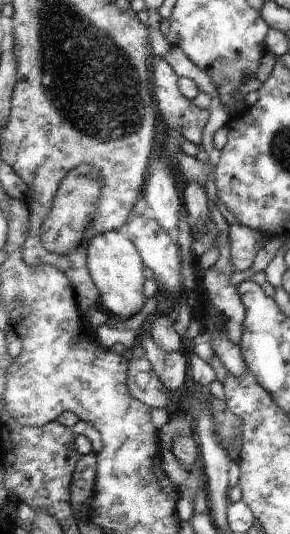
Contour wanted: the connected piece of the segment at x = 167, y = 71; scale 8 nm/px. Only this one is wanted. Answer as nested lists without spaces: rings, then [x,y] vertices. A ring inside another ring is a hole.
[[[164,59],[154,66],[154,96],[161,117],[171,130],[179,130],[183,139],[201,147],[203,127],[209,118],[209,110],[198,108],[180,92],[179,79],[171,65]]]

